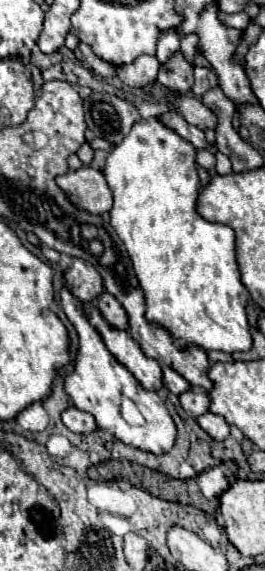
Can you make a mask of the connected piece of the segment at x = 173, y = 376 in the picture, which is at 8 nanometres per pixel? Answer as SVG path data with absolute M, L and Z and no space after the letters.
M164 367L164 385L174 395L180 395L182 391L190 389L190 383L182 375L178 375L174 369L170 369L170 367Z

